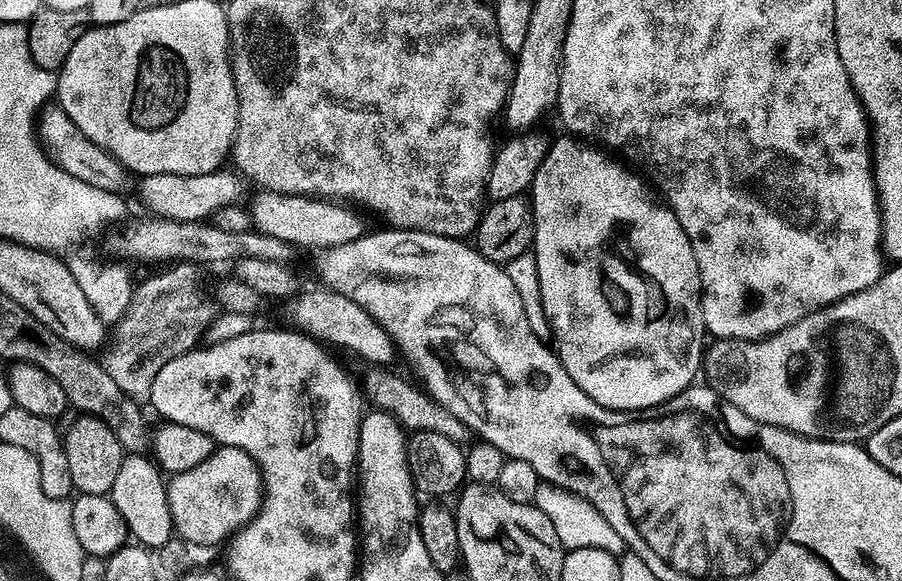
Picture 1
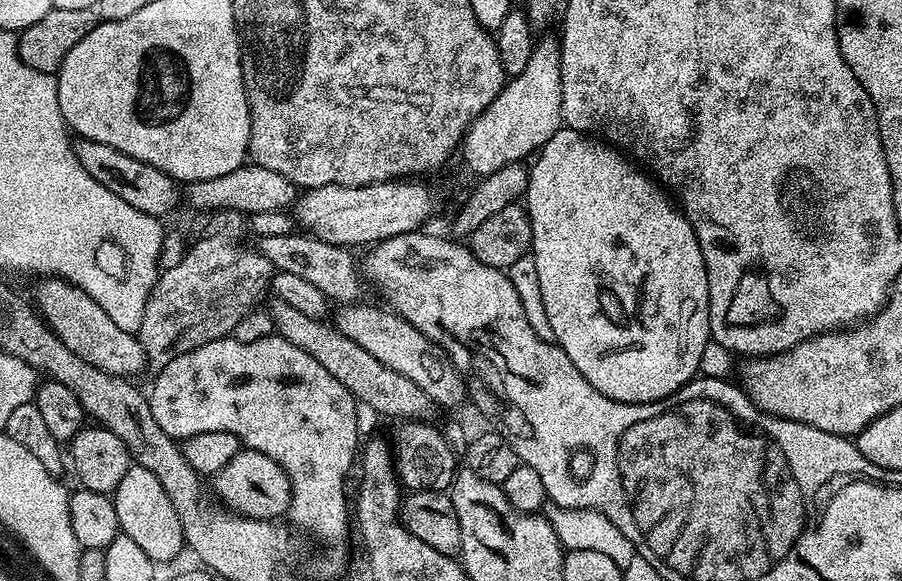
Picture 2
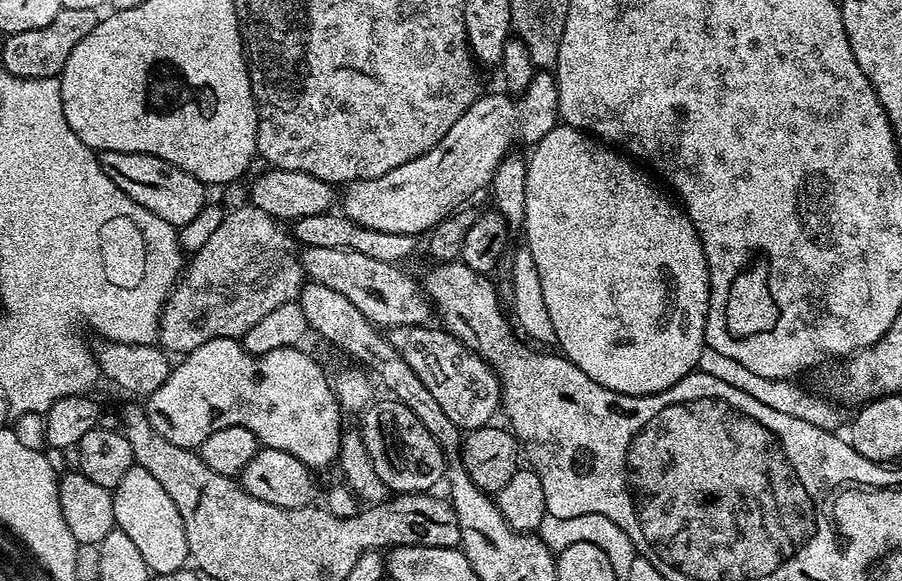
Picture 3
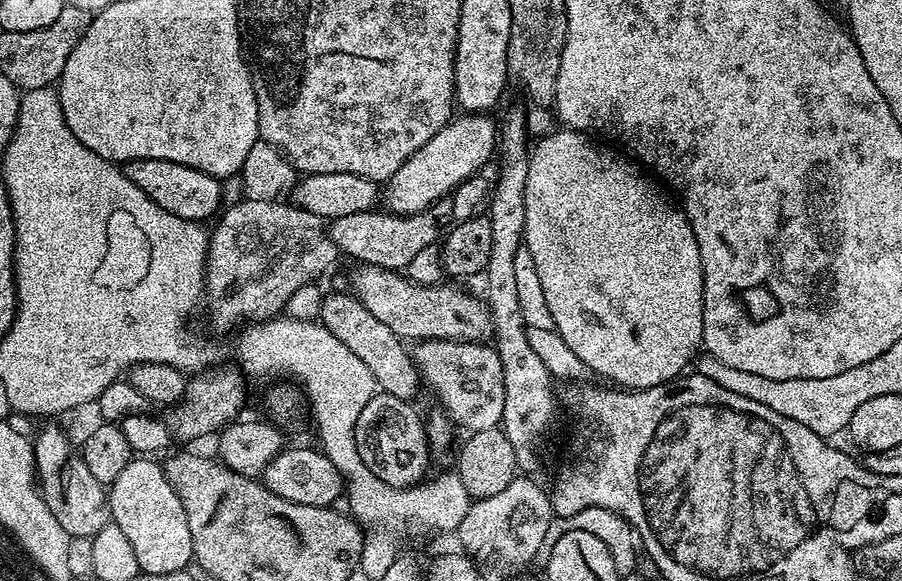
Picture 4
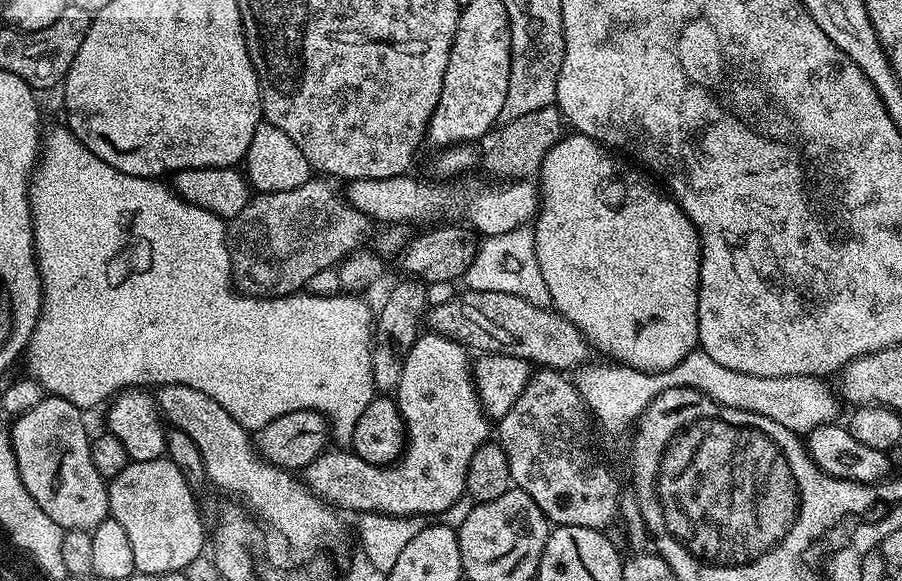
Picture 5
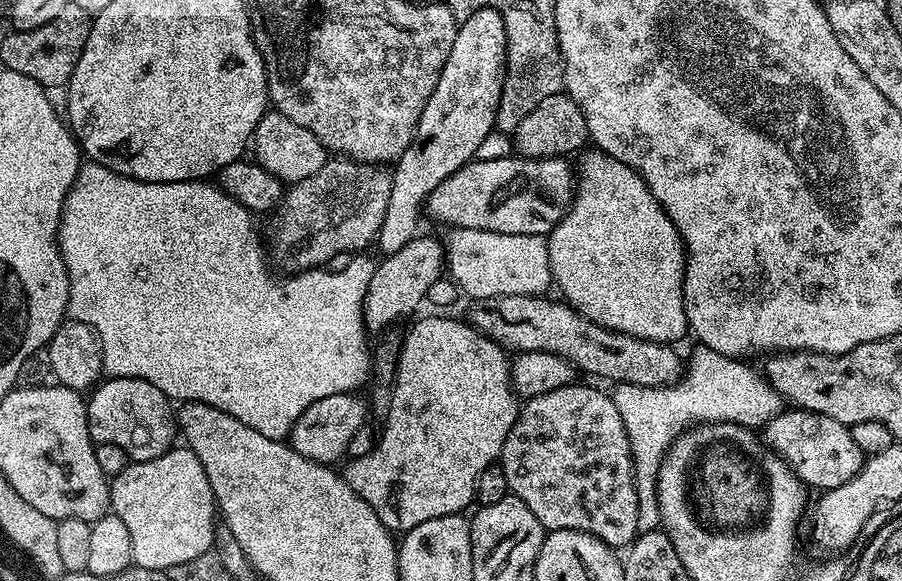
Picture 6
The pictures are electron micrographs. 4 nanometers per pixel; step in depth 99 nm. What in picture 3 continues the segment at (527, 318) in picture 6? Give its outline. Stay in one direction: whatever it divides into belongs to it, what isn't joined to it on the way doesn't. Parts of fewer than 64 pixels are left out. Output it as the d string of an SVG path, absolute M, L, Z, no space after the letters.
M326 246L301 247L299 252L298 263L307 279L342 294L352 305L358 306L372 325L390 329L429 323L430 301L427 295L417 281L415 284L410 277L399 272L401 269L397 265L378 262L378 258L366 258L366 254L350 250L326 250Z

